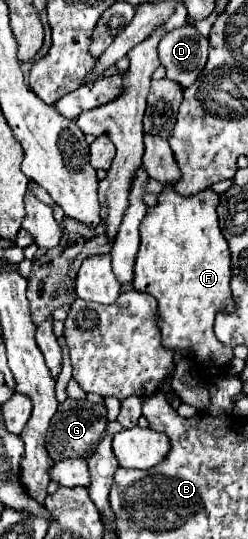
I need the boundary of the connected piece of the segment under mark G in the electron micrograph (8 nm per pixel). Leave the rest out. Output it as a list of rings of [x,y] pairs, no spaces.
[[[69,398],[69,410],[55,412],[55,418],[51,420],[51,426],[47,432],[47,452],[55,462],[61,462],[65,458],[81,458],[101,442],[101,438],[105,436],[105,430],[107,430],[105,404],[93,404],[89,400]]]

